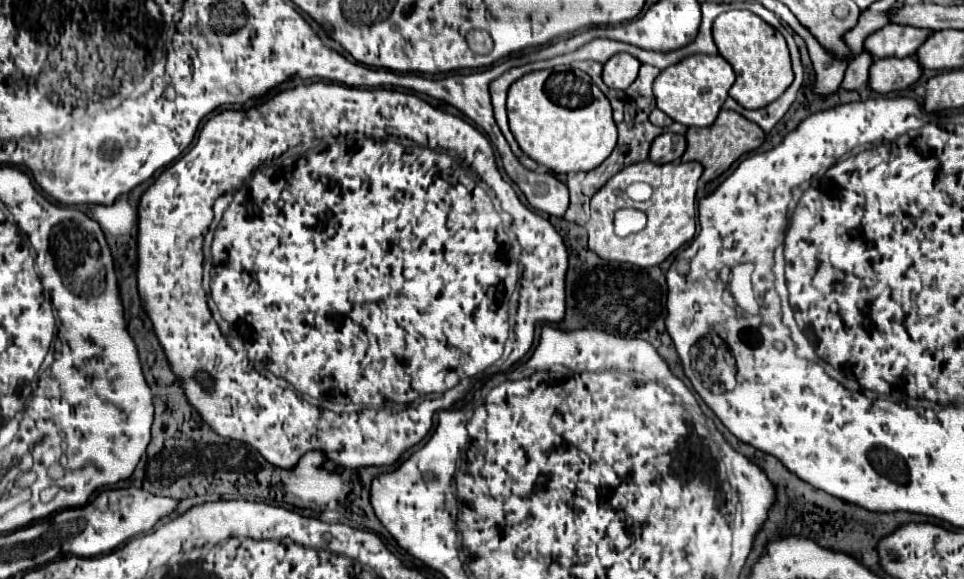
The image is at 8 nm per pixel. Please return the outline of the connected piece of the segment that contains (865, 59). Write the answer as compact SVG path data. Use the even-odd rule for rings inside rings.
M861 52L855 60L851 60L845 70L845 78L841 82L841 88L843 90L859 90L863 84L867 84L871 62L873 62L873 58L867 52Z

